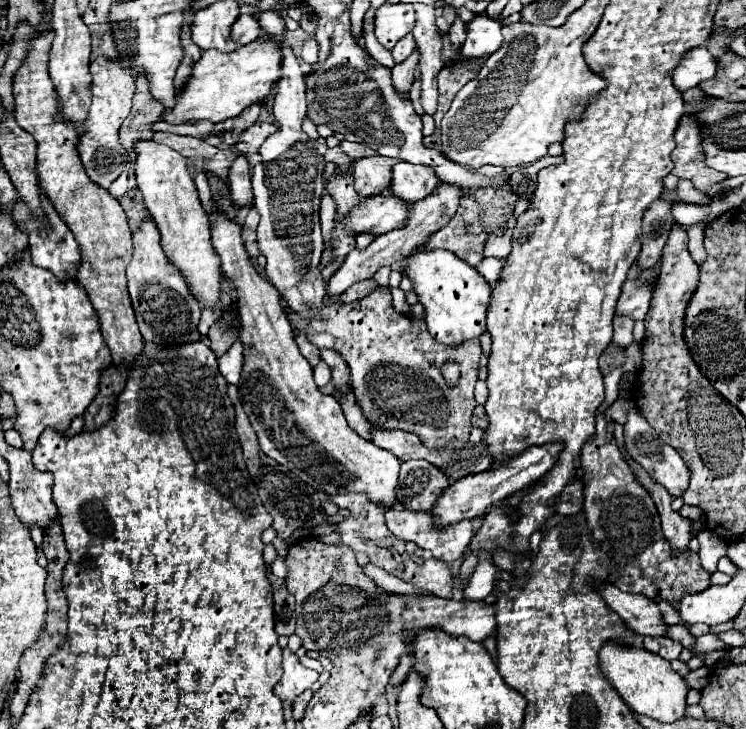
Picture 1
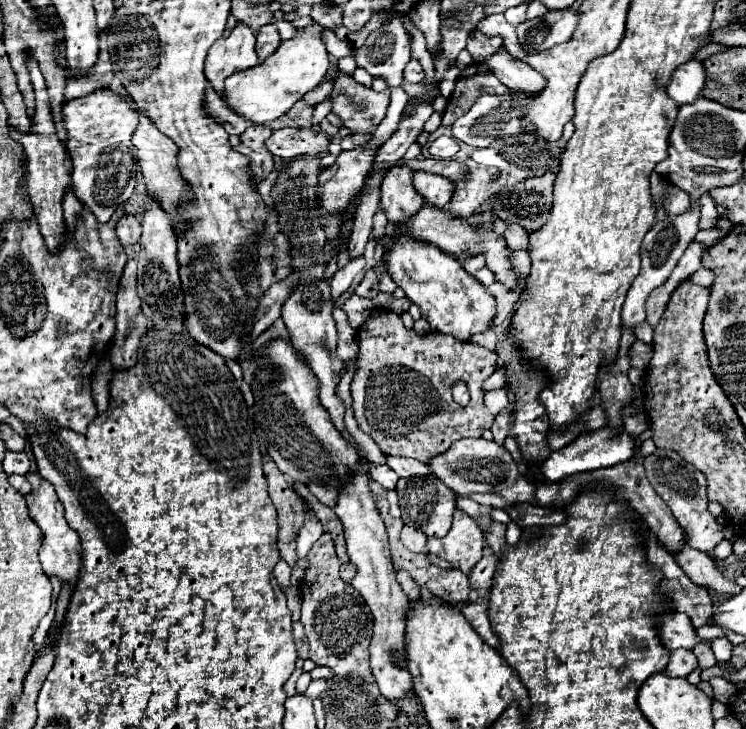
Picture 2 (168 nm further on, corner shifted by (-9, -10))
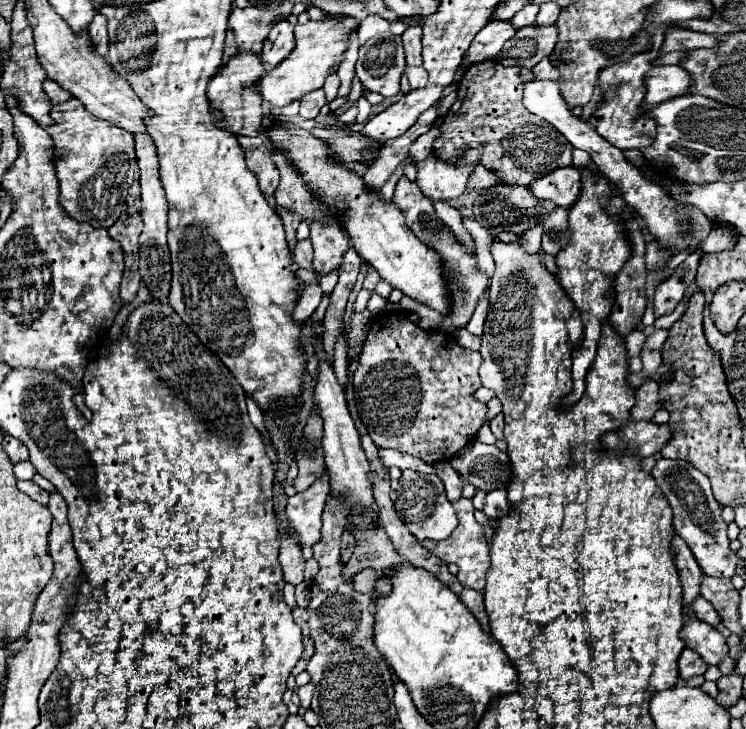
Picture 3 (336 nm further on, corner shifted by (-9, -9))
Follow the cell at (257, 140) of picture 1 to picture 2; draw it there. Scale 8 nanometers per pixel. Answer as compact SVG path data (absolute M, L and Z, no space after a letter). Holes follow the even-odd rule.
M295 127L277 129L265 141L265 147L271 155L287 161L297 155L325 155L327 145L329 135L323 135L315 129L295 129Z

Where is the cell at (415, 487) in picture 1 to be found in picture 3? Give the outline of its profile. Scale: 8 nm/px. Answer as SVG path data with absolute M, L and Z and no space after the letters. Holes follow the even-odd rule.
M403 470L403 476L397 484L395 512L405 522L409 532L413 536L417 536L419 540L423 540L423 538L445 540L457 528L457 514L445 496L445 486L443 486L441 478L435 474L421 474L421 472L413 472L413 470Z

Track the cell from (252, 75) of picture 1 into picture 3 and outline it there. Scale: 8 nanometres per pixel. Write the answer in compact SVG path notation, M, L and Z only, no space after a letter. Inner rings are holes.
M325 16L319 22L305 22L297 24L295 38L297 46L289 58L285 58L279 66L275 66L271 72L265 74L265 78L257 84L257 90L261 92L263 100L267 100L271 106L287 106L293 100L303 98L305 94L319 90L325 82L325 78L333 72L337 72L345 50L349 48L349 36L353 30L357 30L359 20L355 18L341 18L341 16Z

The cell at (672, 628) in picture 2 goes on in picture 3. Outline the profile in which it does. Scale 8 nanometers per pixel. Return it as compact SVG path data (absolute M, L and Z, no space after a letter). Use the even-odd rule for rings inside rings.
M687 618L681 638L687 642L687 648L695 650L711 666L719 666L719 662L729 654L725 638L713 626L701 620Z

